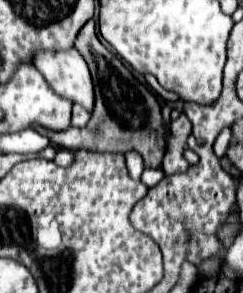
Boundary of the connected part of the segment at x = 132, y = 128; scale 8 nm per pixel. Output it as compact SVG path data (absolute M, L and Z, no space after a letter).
M89 20L77 40L75 48L85 56L93 84L95 84L95 112L85 128L67 128L65 132L47 132L47 138L69 150L93 150L93 152L129 152L131 148L141 154L145 168L161 168L161 158L165 152L165 138L167 130L163 130L161 108L151 90L141 84L121 62L121 58L107 50L97 38L95 20Z

